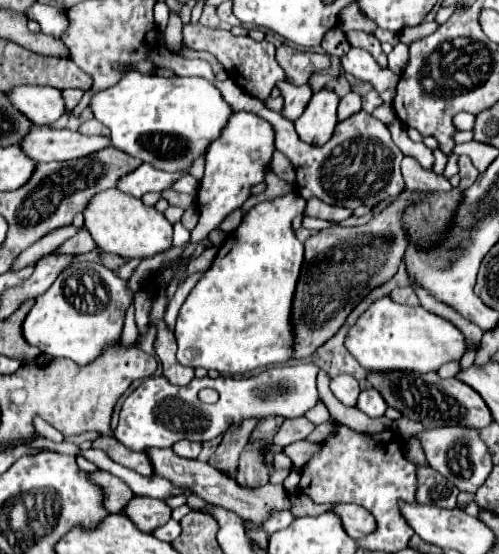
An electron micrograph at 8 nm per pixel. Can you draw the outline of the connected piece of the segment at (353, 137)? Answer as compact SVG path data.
M168 49L154 51L152 59L158 67L172 69L174 73L178 73L182 77L186 75L186 77L208 79L210 83L214 83L218 87L222 99L230 105L232 111L250 111L250 113L262 117L264 121L268 121L276 135L276 149L282 151L296 169L296 187L304 199L318 197L320 201L330 203L330 205L342 205L342 207L356 209L360 205L378 205L378 201L382 201L382 199L390 201L404 191L404 179L400 173L400 161L404 155L394 145L388 127L382 121L378 121L376 117L372 117L370 113L358 111L356 115L348 117L346 121L340 121L336 125L334 135L330 137L330 141L326 145L322 145L322 147L306 145L298 139L292 121L266 109L260 99L250 97L244 89L240 89L236 83L232 83L232 79L214 81L216 75L212 73L212 67L206 61L186 59L186 57L170 53Z

